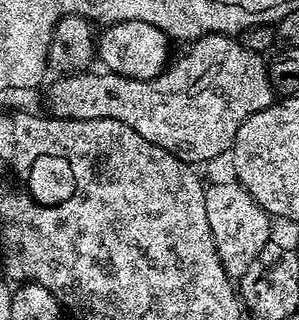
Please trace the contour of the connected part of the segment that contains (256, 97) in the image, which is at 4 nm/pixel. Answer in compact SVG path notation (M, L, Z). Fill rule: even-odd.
M209 32L200 36L198 39L191 41L187 45L188 48L180 57L173 59L171 63L165 67L162 74L158 74L149 80L139 80L138 78L126 78L119 76L107 70L85 70L82 72L74 72L71 74L60 74L55 78L56 81L48 88L44 100L48 103L47 111L58 120L89 120L90 118L114 118L118 122L126 122L126 126L130 126L130 130L142 134L142 138L146 138L146 142L154 142L158 146L162 146L162 150L166 150L170 154L174 154L178 159L183 160L186 164L193 166L201 166L207 160L216 160L220 155L227 153L232 147L234 138L238 134L238 126L242 126L242 122L246 122L246 118L250 118L250 114L254 114L258 110L266 110L274 102L274 89L272 80L268 77L268 64L265 57L261 53L254 50L246 50L240 45L239 39L232 34L221 34L219 32Z

